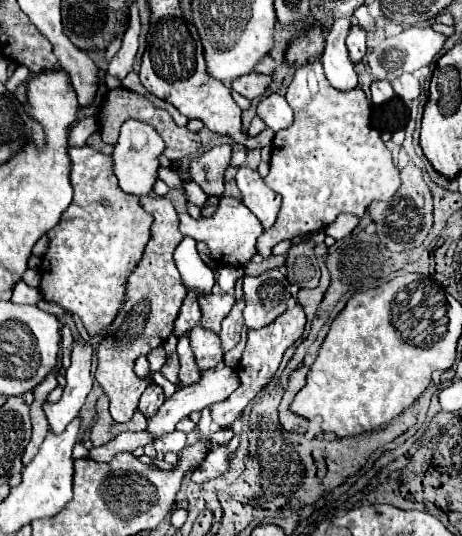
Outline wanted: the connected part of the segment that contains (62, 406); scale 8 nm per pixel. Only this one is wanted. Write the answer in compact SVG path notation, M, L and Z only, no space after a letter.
M78 337L72 349L72 365L66 371L66 387L62 399L58 403L44 403L44 413L50 423L50 429L60 433L64 427L78 415L80 407L84 405L86 395L92 389L92 345Z

